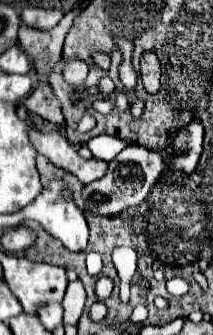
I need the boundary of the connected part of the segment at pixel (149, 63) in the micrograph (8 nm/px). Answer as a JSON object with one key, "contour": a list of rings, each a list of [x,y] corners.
{"contour":[[[145,53],[141,57],[141,81],[147,93],[157,93],[161,87],[161,67],[155,53]]]}

